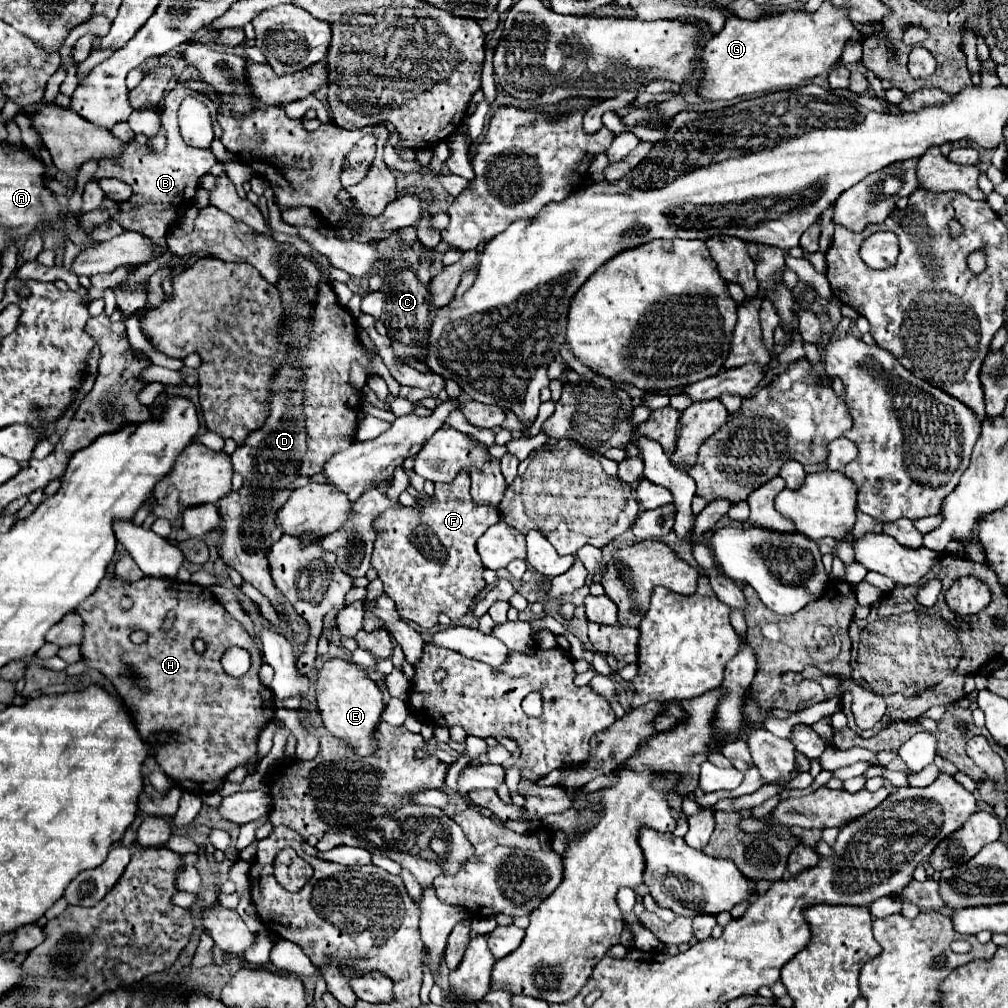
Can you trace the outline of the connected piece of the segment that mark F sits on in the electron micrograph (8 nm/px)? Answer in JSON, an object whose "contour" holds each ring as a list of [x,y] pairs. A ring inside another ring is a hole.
{"contour":[[[458,473],[458,477],[446,485],[434,485],[434,495],[430,501],[416,499],[416,505],[422,507],[418,513],[416,507],[398,507],[388,509],[374,521],[378,537],[374,541],[372,567],[376,569],[380,581],[384,583],[384,593],[396,603],[398,615],[406,621],[430,629],[438,625],[438,615],[446,613],[450,619],[460,619],[474,605],[478,593],[486,587],[482,573],[484,565],[476,553],[476,539],[494,523],[500,521],[498,509],[494,505],[478,505],[470,497],[470,475]]]}

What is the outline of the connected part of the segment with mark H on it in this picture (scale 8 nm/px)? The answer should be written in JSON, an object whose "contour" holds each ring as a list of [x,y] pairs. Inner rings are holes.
{"contour":[[[106,575],[102,579],[102,585],[98,585],[96,593],[90,595],[82,605],[78,605],[78,615],[84,621],[84,641],[82,641],[82,653],[84,663],[90,669],[98,669],[104,677],[110,679],[116,693],[122,697],[122,701],[128,705],[130,715],[144,737],[146,743],[156,745],[154,747],[154,759],[162,767],[162,771],[176,781],[176,785],[188,793],[194,795],[208,795],[220,789],[226,775],[236,769],[238,765],[254,767],[258,761],[258,733],[262,727],[270,723],[274,717],[274,701],[272,691],[266,689],[258,681],[258,669],[262,665],[258,647],[250,633],[232,619],[224,607],[214,599],[214,595],[200,585],[182,583],[176,579],[158,579],[158,577],[142,577],[136,583],[122,581],[118,575]],[[128,595],[134,605],[130,611],[120,609],[120,599]],[[176,609],[176,617],[170,629],[164,629],[164,619],[168,613]],[[132,631],[146,631],[150,639],[142,645],[134,645],[130,641]],[[194,639],[202,639],[206,643],[204,655],[196,653],[192,647]],[[240,645],[250,651],[252,655],[252,667],[244,677],[230,677],[224,673],[220,665],[220,657],[226,647]],[[160,733],[168,733],[168,737],[158,743]]]}

